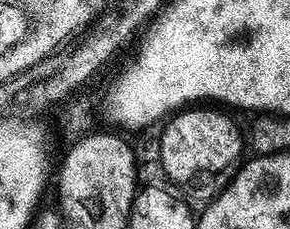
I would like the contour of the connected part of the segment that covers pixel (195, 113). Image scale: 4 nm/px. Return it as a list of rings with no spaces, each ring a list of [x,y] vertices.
[[[185,109],[174,114],[164,124],[165,132],[162,137],[162,159],[160,170],[165,170],[165,175],[173,183],[189,183],[200,175],[213,175],[216,171],[225,171],[241,155],[241,150],[247,147],[247,143],[241,140],[241,131],[225,115],[220,115],[220,110],[201,111],[205,109]]]

